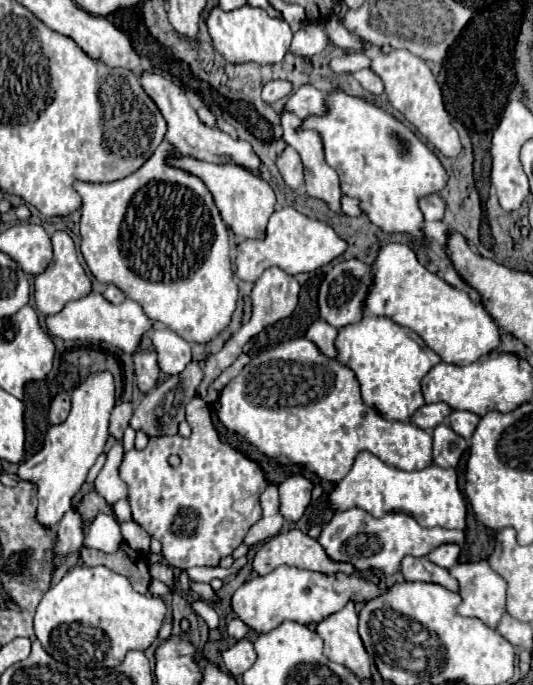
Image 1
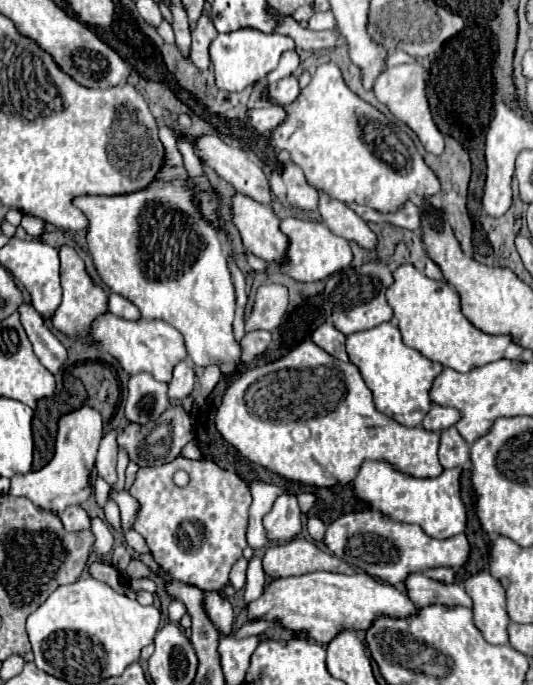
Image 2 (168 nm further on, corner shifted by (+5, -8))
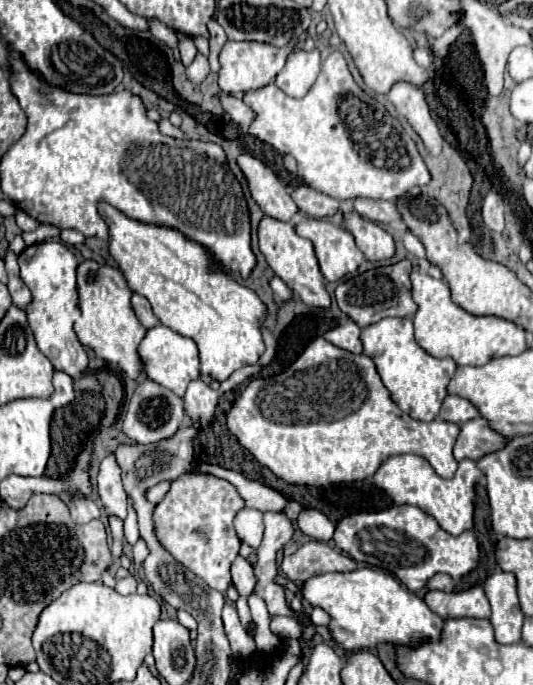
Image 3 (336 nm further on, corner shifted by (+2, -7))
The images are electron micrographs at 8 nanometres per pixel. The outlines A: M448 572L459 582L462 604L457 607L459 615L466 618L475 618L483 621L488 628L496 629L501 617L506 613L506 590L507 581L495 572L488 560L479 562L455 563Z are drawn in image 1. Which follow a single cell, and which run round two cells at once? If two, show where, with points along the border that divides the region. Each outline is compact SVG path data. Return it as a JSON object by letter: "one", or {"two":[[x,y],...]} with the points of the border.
{"A":"one"}

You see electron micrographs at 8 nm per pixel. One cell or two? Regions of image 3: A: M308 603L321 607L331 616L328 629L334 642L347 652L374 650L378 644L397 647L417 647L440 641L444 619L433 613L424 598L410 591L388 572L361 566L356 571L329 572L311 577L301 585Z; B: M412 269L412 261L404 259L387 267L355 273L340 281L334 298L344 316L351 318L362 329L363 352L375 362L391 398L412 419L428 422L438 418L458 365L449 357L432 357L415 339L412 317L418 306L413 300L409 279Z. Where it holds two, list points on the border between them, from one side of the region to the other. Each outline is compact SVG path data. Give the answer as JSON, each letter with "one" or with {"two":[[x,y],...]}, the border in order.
{"A":"one","B":{"two":[[411,318],[406,316],[383,317],[362,329]]}}

